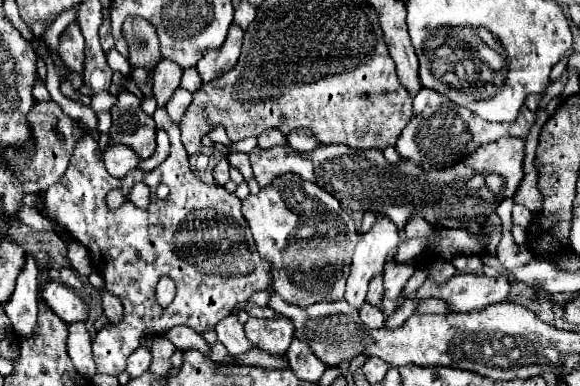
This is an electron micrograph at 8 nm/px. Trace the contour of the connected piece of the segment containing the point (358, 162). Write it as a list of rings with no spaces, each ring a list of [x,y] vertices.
[[[503,137],[499,141],[479,147],[469,159],[463,159],[453,169],[437,169],[423,173],[411,161],[399,161],[399,165],[387,163],[383,151],[379,149],[351,149],[347,145],[321,145],[315,151],[299,153],[291,147],[255,147],[249,155],[253,177],[261,187],[271,183],[277,175],[299,173],[305,181],[319,183],[325,191],[335,195],[343,209],[361,211],[383,211],[391,221],[407,223],[407,219],[417,213],[429,223],[439,223],[443,227],[467,227],[469,231],[479,231],[479,227],[497,209],[501,219],[501,241],[497,245],[497,259],[505,269],[517,269],[533,259],[533,249],[529,243],[517,245],[511,235],[511,205],[513,199],[505,199],[499,205],[499,175],[503,177],[503,197],[513,197],[523,179],[525,161],[525,141],[519,137]]]

